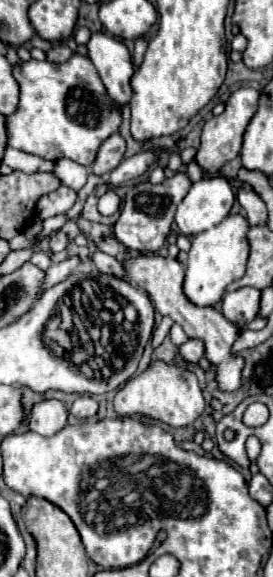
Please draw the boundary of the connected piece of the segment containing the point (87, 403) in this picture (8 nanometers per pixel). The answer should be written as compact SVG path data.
M78 397L70 409L70 413L78 419L90 419L98 413L98 401L94 397Z

